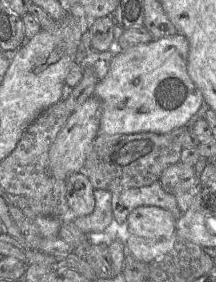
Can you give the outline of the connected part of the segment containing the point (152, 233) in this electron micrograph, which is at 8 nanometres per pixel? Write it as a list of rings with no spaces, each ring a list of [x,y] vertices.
[[[138,206],[129,213],[126,224],[126,250],[136,260],[150,263],[171,250],[177,222],[170,211]]]

